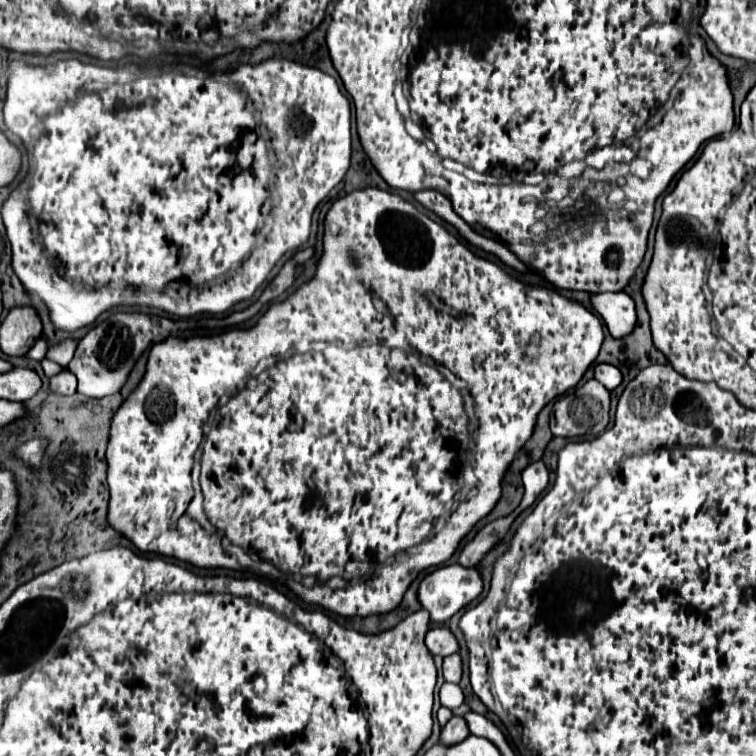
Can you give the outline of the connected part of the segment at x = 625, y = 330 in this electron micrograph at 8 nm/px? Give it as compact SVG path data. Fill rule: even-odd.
M599 293L591 295L593 309L605 321L611 337L627 337L635 329L635 303L627 293Z

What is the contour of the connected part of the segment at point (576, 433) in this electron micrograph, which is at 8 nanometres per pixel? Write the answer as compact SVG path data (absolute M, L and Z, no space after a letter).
M597 379L587 381L583 387L569 391L565 397L557 399L551 415L551 431L555 437L583 437L583 435L599 435L609 425L609 409L611 409L611 393Z

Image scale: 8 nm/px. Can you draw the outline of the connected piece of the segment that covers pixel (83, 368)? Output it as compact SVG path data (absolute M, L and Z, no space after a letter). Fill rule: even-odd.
M115 313L97 327L93 327L77 345L75 357L69 363L69 369L77 375L79 387L77 391L87 395L87 397L107 397L117 393L123 383L127 381L129 371L133 369L137 357L155 341L155 335L159 339L165 339L177 323L185 327L185 319L181 321L169 321L169 319L159 319L159 333L155 331L155 323L149 315L145 313Z

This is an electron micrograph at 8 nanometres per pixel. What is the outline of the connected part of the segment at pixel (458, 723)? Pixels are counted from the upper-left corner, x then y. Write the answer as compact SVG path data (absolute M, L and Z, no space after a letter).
M451 717L449 723L443 727L441 731L441 739L439 743L445 743L445 745L455 745L455 743L461 743L461 739L469 737L469 727L467 727L467 721L463 717Z

